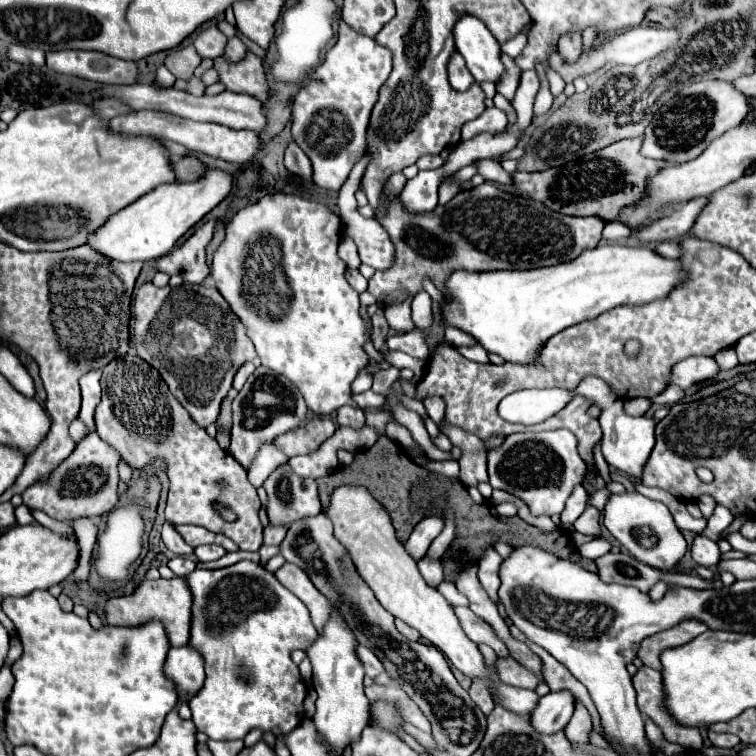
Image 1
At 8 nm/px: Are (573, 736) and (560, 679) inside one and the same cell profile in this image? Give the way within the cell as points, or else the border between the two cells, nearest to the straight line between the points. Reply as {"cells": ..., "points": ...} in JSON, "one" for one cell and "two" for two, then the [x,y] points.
{"cells":"two","points":[[577,701],[580,701],[586,707],[586,710],[588,710],[588,712],[590,713],[590,716],[593,720],[593,729]]}

